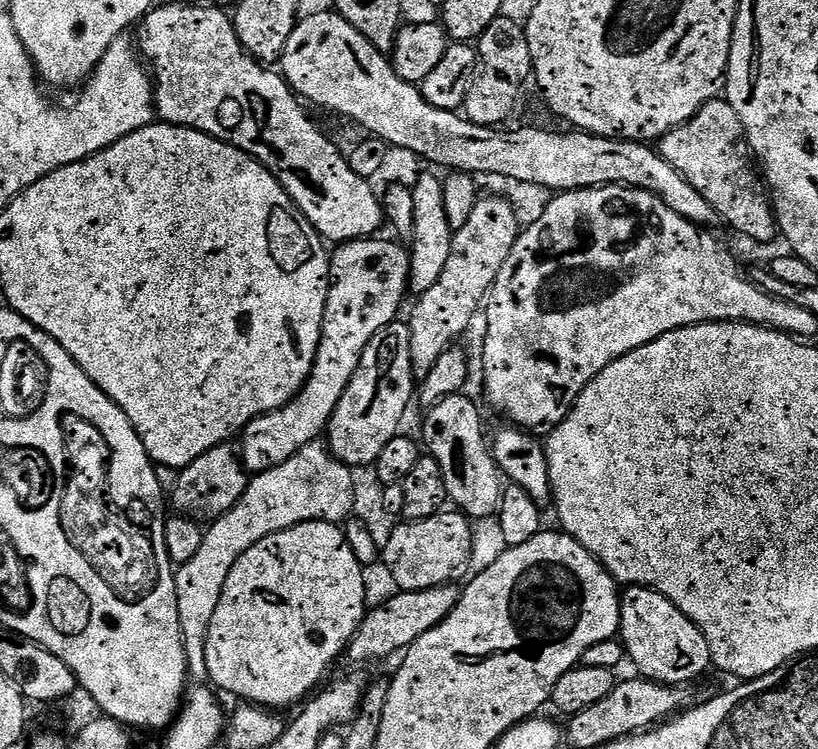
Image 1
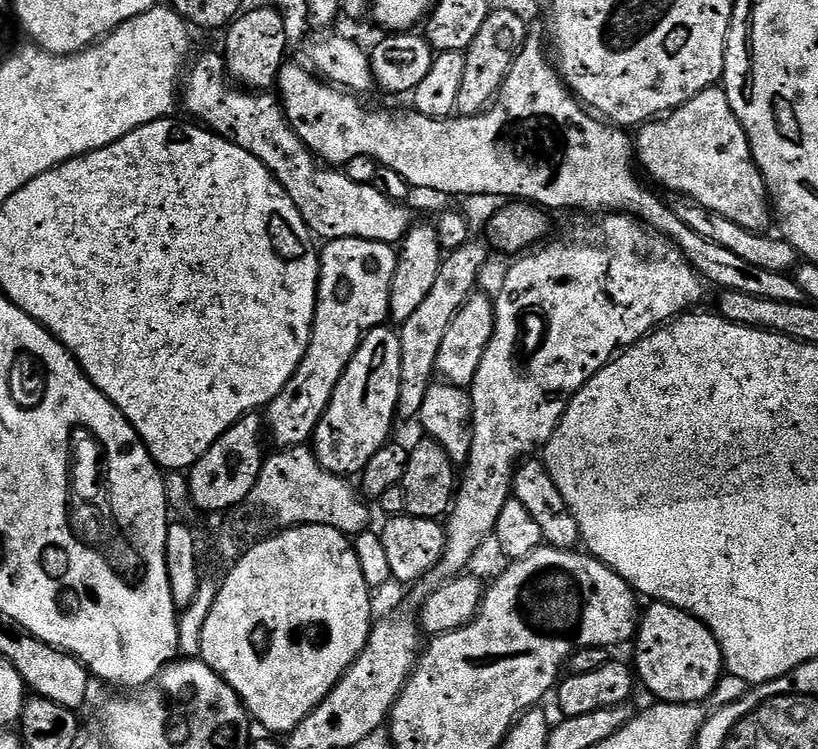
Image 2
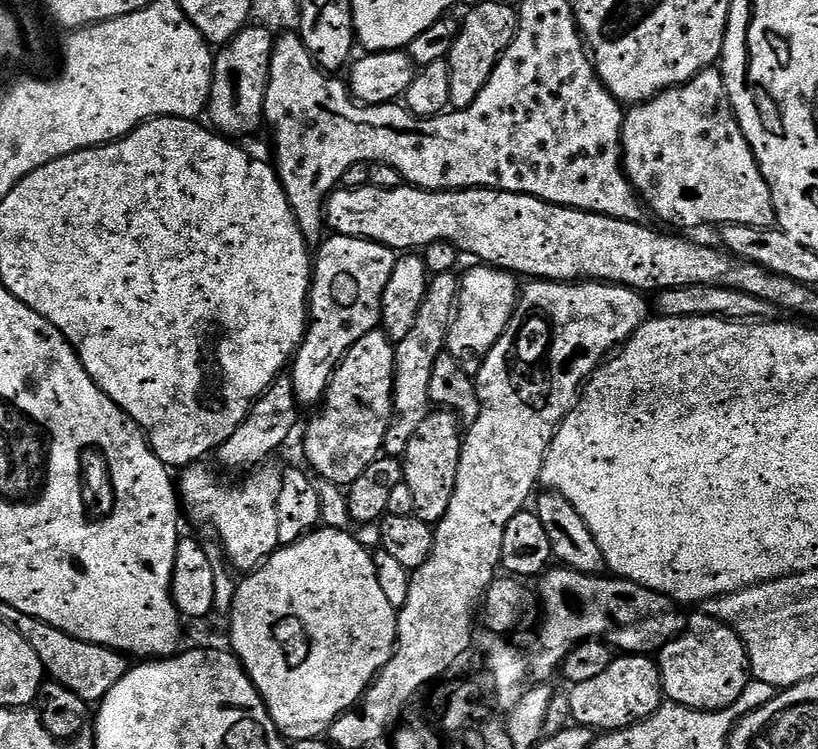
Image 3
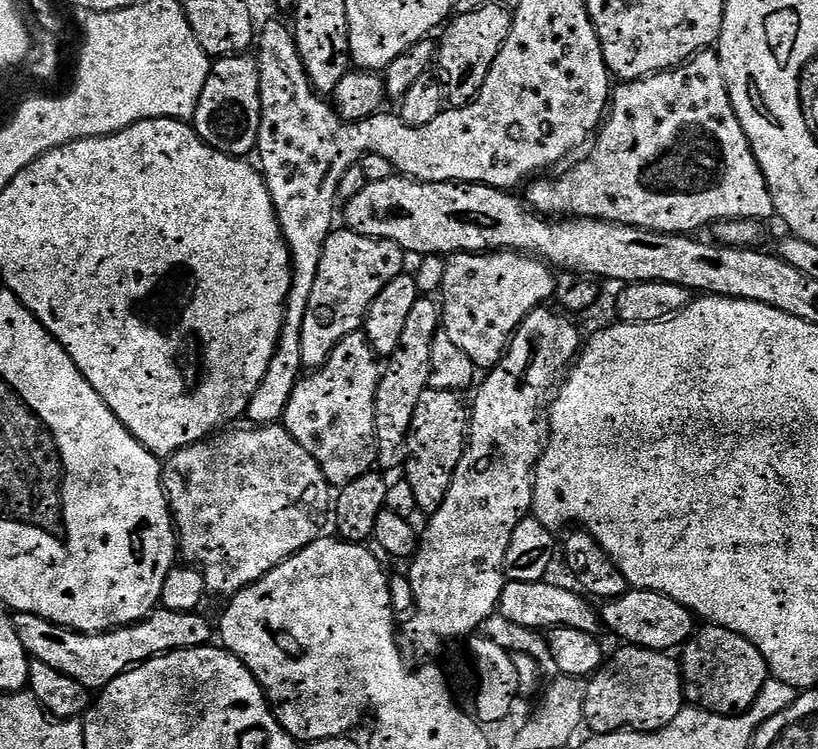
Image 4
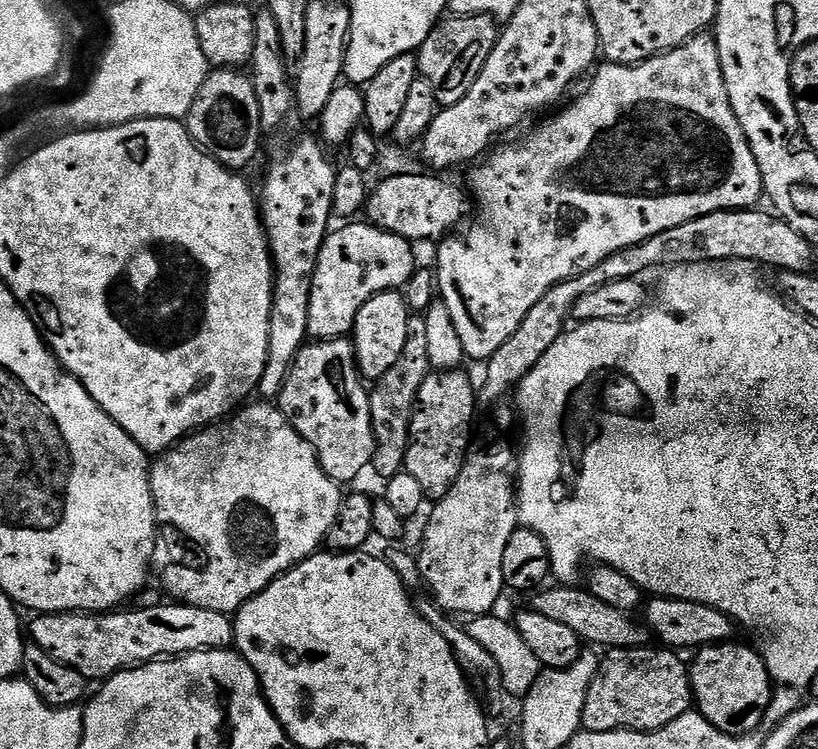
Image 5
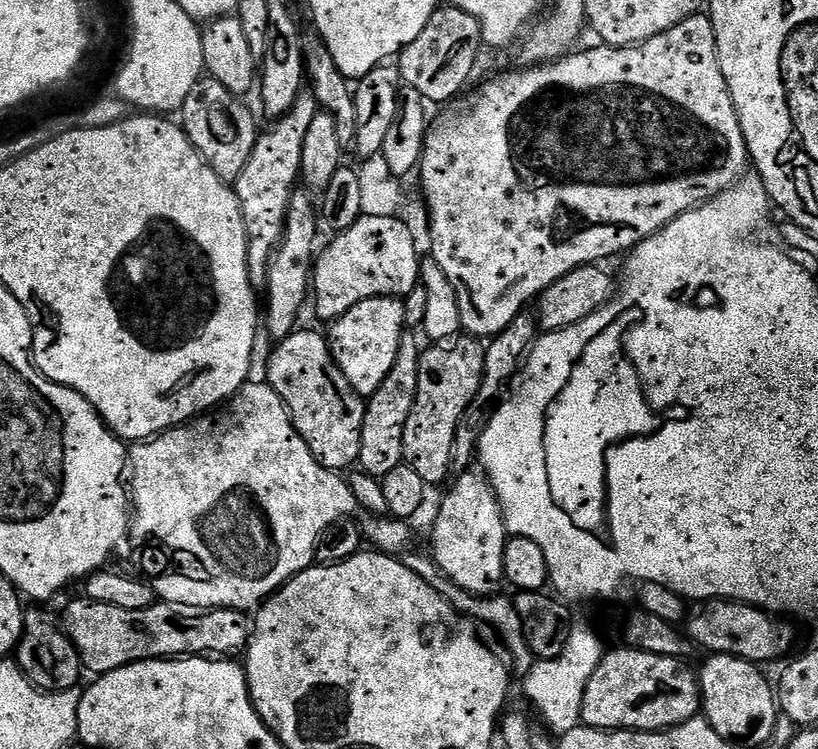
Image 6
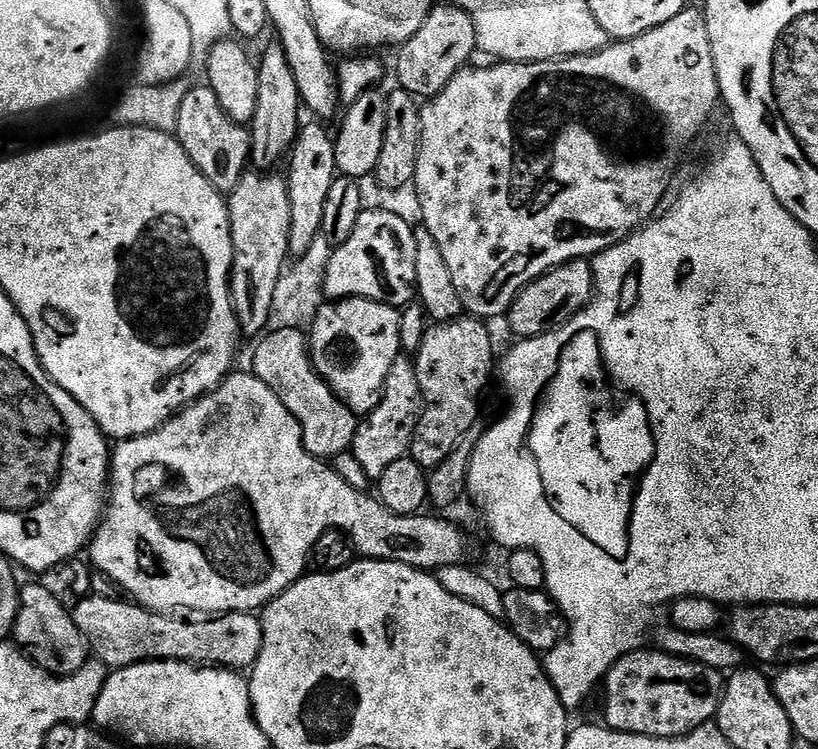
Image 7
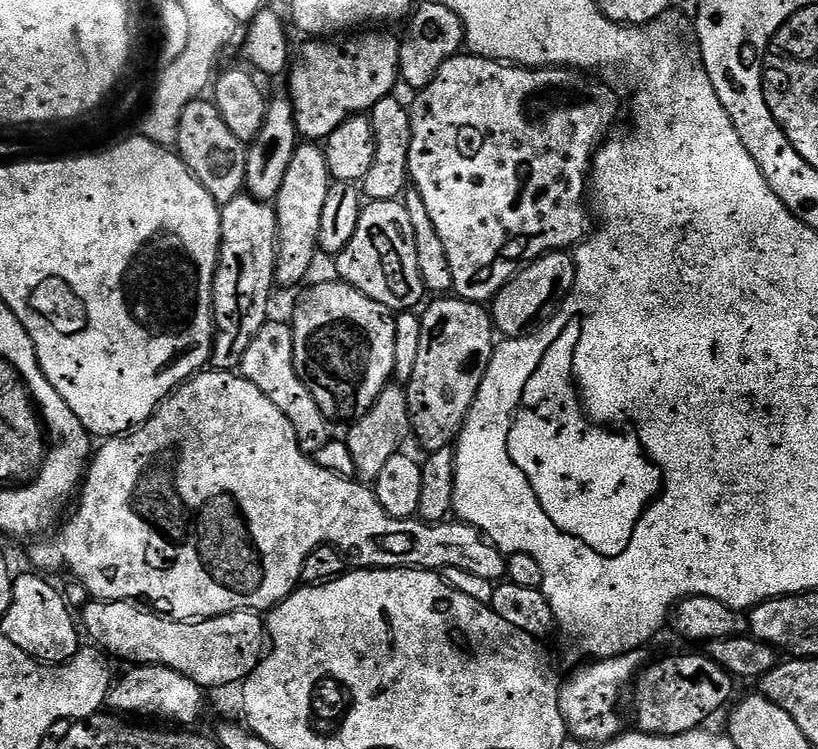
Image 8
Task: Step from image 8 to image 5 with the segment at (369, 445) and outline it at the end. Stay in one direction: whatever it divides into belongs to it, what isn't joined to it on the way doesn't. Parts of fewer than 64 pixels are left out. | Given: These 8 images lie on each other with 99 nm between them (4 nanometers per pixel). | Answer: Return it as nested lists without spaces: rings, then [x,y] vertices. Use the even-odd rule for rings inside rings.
[[[412,314],[408,317],[406,330],[406,346],[402,346],[402,355],[398,362],[382,374],[382,378],[371,385],[368,401],[370,402],[370,418],[374,430],[374,458],[370,468],[381,476],[381,481],[387,482],[391,476],[397,476],[404,471],[404,459],[408,449],[408,435],[412,425],[412,414],[416,411],[416,399],[422,382],[426,382],[430,366],[428,340],[426,338],[426,322],[423,315]]]

